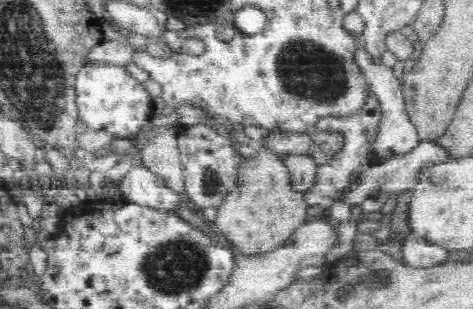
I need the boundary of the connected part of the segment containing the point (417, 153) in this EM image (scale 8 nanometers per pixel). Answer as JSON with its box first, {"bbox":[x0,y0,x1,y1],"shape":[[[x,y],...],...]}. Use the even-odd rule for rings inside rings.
{"bbox":[339,140,448,210],"shape":[[[420,140],[414,149],[404,152],[404,154],[396,154],[387,161],[381,162],[379,165],[369,164],[369,168],[360,175],[359,181],[356,181],[350,189],[347,189],[339,200],[344,200],[355,210],[358,210],[362,200],[368,198],[368,192],[370,192],[370,190],[381,188],[381,190],[389,194],[398,194],[411,187],[415,178],[419,176],[418,173],[422,168],[435,166],[448,158],[448,153],[440,146],[437,146],[434,141]]]}

